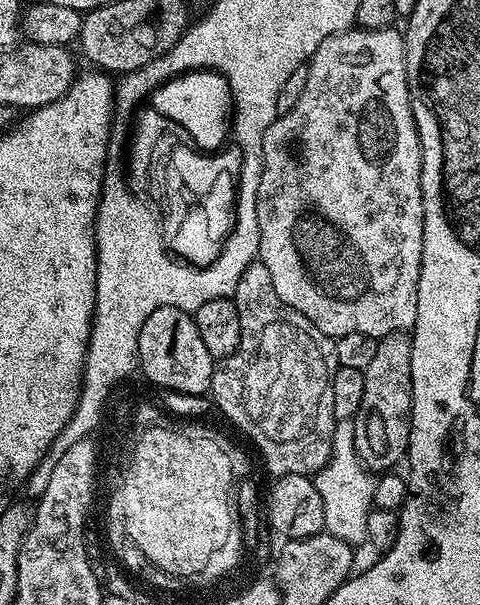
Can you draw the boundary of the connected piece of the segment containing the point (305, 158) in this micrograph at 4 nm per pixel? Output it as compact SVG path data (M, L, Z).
M351 27L345 29L342 33L337 33L328 39L324 39L324 43L320 43L320 47L316 47L316 51L310 56L308 62L308 83L304 87L304 95L300 95L300 100L296 102L296 107L292 107L290 113L283 113L272 122L268 127L268 131L264 131L264 139L262 140L262 174L260 175L258 194L256 195L256 219L258 220L257 260L262 261L264 267L268 267L268 275L272 275L272 287L276 287L276 295L280 295L280 299L284 299L284 303L288 303L288 307L300 311L300 315L304 315L304 319L308 319L316 327L320 327L320 331L324 331L324 335L328 335L332 339L337 339L344 335L352 335L353 333L381 339L388 336L390 333L404 333L413 330L414 324L416 323L418 284L420 283L420 267L422 266L422 252L424 251L422 148L420 147L418 128L414 122L412 107L410 106L410 88L406 82L406 38L399 30L398 33L396 30L397 28L394 27L388 29L363 29L361 27Z

